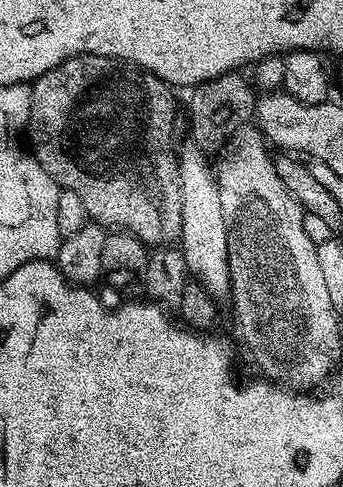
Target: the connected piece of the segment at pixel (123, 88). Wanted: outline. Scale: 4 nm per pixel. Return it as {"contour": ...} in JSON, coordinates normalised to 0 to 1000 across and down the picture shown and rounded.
{"contour":[[[207,115],[201,123],[187,123],[178,131],[166,131],[157,144],[134,144],[134,152],[122,152],[108,164],[90,166],[87,179],[93,185],[93,207],[87,209],[87,242],[76,257],[76,287],[79,294],[82,287],[93,294],[93,304],[87,304],[90,318],[102,320],[128,355],[178,388],[216,390],[216,398],[227,398],[227,407],[239,407],[239,415],[251,421],[259,446],[306,470],[373,476],[379,483],[405,489],[423,505],[510,503],[522,495],[534,472],[534,413],[528,411],[528,347],[519,343],[519,320],[507,310],[507,296],[501,304],[501,277],[513,271],[513,205],[501,199],[504,183],[481,172],[478,166],[464,164],[446,148],[431,148],[414,136],[367,131],[359,123],[341,123],[332,115]]]}

